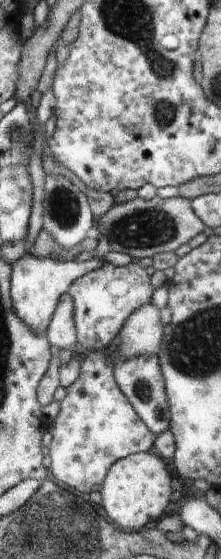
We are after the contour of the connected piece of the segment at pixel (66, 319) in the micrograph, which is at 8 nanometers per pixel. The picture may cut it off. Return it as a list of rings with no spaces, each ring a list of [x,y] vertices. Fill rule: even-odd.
[[[68,293],[61,295],[57,309],[53,313],[53,319],[49,321],[49,327],[46,329],[46,335],[52,340],[53,347],[76,354],[75,345],[78,341],[73,313],[75,313],[75,307],[71,295]]]

